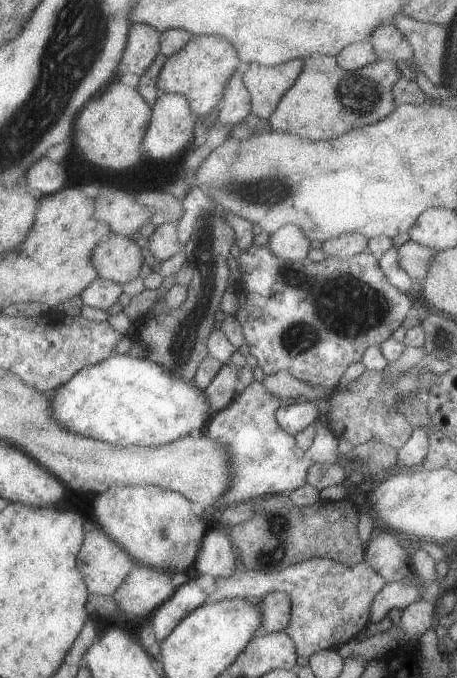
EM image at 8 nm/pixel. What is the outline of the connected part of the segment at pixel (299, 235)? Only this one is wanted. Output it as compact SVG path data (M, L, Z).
M288 225L272 235L270 248L280 258L289 261L303 261L312 252L312 240L298 225Z

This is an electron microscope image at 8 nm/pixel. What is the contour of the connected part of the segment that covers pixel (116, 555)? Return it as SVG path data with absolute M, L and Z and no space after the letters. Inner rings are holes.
M96 525L96 529L87 533L85 545L78 559L78 568L89 584L91 594L114 597L137 565L138 562L134 560L133 556L104 529Z

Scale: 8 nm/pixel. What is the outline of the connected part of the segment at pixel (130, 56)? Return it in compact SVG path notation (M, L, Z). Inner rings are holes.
M134 23L125 57L119 66L120 77L132 73L143 77L162 54L163 34L154 26Z

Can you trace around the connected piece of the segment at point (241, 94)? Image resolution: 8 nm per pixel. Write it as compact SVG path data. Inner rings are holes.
M237 72L231 79L220 111L220 123L235 127L253 112L253 94L245 81L245 74Z

